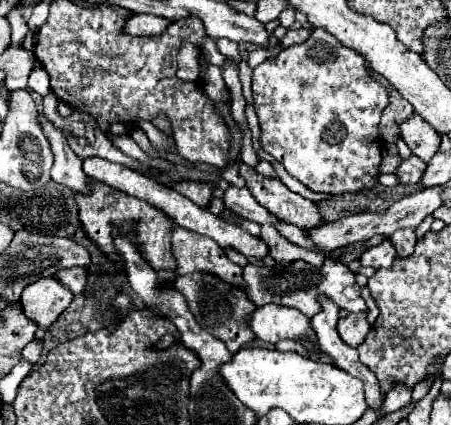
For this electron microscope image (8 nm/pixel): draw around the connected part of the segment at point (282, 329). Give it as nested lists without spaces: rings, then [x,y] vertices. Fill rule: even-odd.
[[[274,303],[254,309],[254,313],[248,315],[248,327],[258,339],[268,343],[300,337],[308,337],[316,343],[316,333],[312,331],[310,319],[304,317],[304,313]]]

